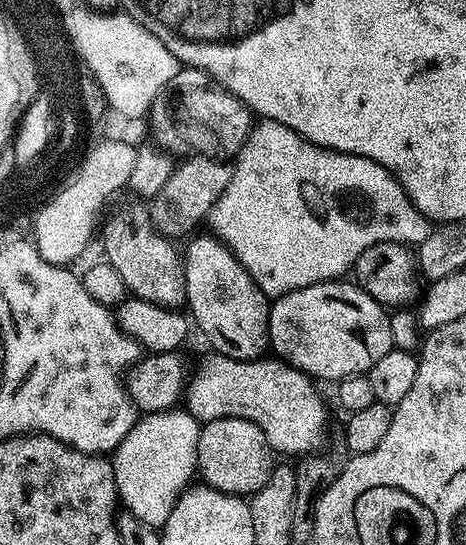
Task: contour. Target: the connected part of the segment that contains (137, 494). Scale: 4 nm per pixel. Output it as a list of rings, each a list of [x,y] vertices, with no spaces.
[[[186,409],[159,411],[137,418],[134,429],[110,455],[116,494],[123,510],[134,513],[134,517],[146,521],[146,525],[163,528],[181,491],[193,482],[197,474],[201,426],[200,420],[195,419]]]

